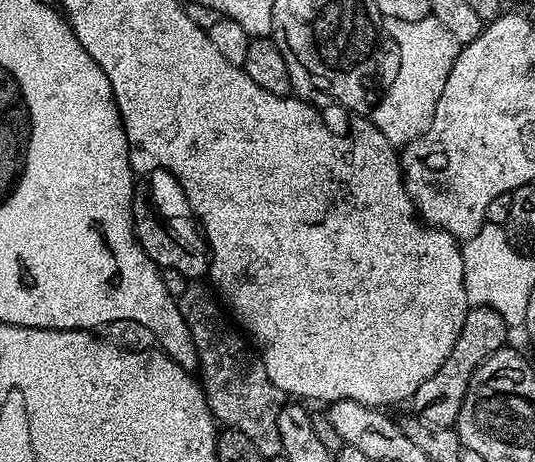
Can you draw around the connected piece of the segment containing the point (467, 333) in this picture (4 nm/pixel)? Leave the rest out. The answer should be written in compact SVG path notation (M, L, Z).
M467 308L464 327L460 327L460 335L456 339L456 343L452 343L452 351L448 351L448 359L444 359L444 363L440 363L440 367L436 367L436 375L424 379L424 383L420 383L420 387L414 392L412 406L414 405L413 412L417 417L424 423L435 425L438 429L451 428L458 420L460 407L464 403L464 395L468 391L468 383L472 379L476 367L480 367L480 363L484 363L484 359L488 359L495 351L507 344L506 332L508 332L506 321L495 310Z

